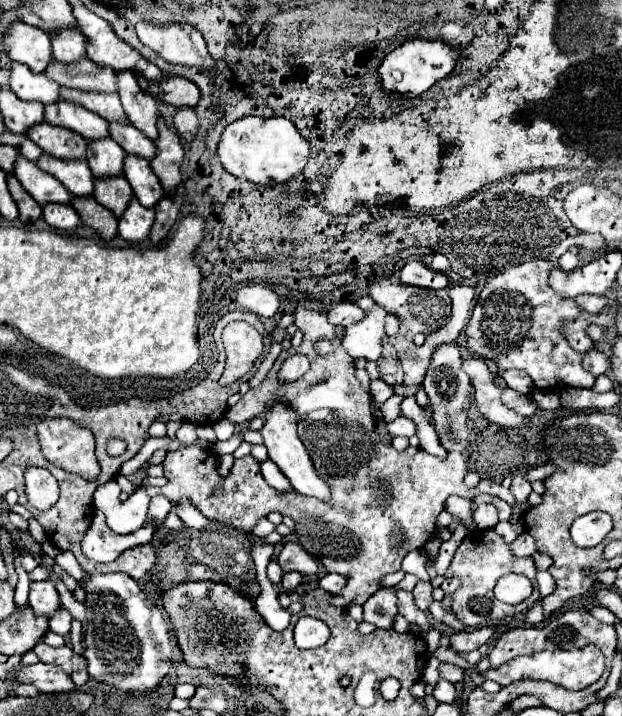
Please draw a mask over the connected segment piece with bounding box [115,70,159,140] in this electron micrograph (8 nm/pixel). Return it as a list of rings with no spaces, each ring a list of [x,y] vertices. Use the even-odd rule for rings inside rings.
[[[121,70],[115,72],[117,74],[117,82],[119,82],[119,98],[121,104],[125,108],[125,114],[129,118],[129,122],[139,128],[143,134],[147,134],[147,138],[155,140],[157,138],[157,102],[151,94],[147,94],[133,72],[129,70]]]

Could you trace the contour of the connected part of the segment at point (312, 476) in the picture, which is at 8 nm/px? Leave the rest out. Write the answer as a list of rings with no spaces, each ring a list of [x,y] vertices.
[[[283,402],[273,404],[269,408],[269,412],[267,412],[267,416],[265,416],[265,424],[261,428],[261,434],[263,434],[263,444],[269,450],[269,458],[289,478],[289,482],[291,482],[295,492],[305,494],[305,496],[315,496],[319,500],[329,500],[331,498],[329,486],[317,476],[317,472],[313,468],[313,462],[311,462],[303,442],[297,438],[297,418],[295,418],[295,412],[291,410],[291,406],[287,406]]]

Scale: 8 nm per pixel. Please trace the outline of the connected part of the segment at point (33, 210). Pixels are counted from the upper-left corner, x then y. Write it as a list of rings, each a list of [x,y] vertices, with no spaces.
[[[13,174],[7,176],[7,182],[9,182],[9,192],[11,192],[11,196],[13,196],[13,200],[17,202],[17,208],[19,208],[19,220],[23,224],[35,222],[41,216],[41,206],[23,190],[21,182]]]

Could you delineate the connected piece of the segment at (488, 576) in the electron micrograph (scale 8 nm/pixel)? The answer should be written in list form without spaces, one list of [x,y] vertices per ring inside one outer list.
[[[495,530],[473,532],[461,542],[461,546],[457,548],[457,552],[445,572],[445,578],[459,578],[461,580],[461,586],[451,594],[451,600],[453,600],[453,612],[461,620],[463,626],[467,626],[467,628],[477,628],[477,626],[485,626],[485,624],[491,626],[505,616],[527,612],[535,602],[541,600],[537,588],[533,588],[533,594],[517,606],[503,604],[497,598],[493,598],[495,582],[509,572],[523,572],[535,584],[537,570],[535,570],[533,558],[517,558],[515,554],[511,554],[509,544],[503,542],[503,538],[499,538],[495,534]]]

